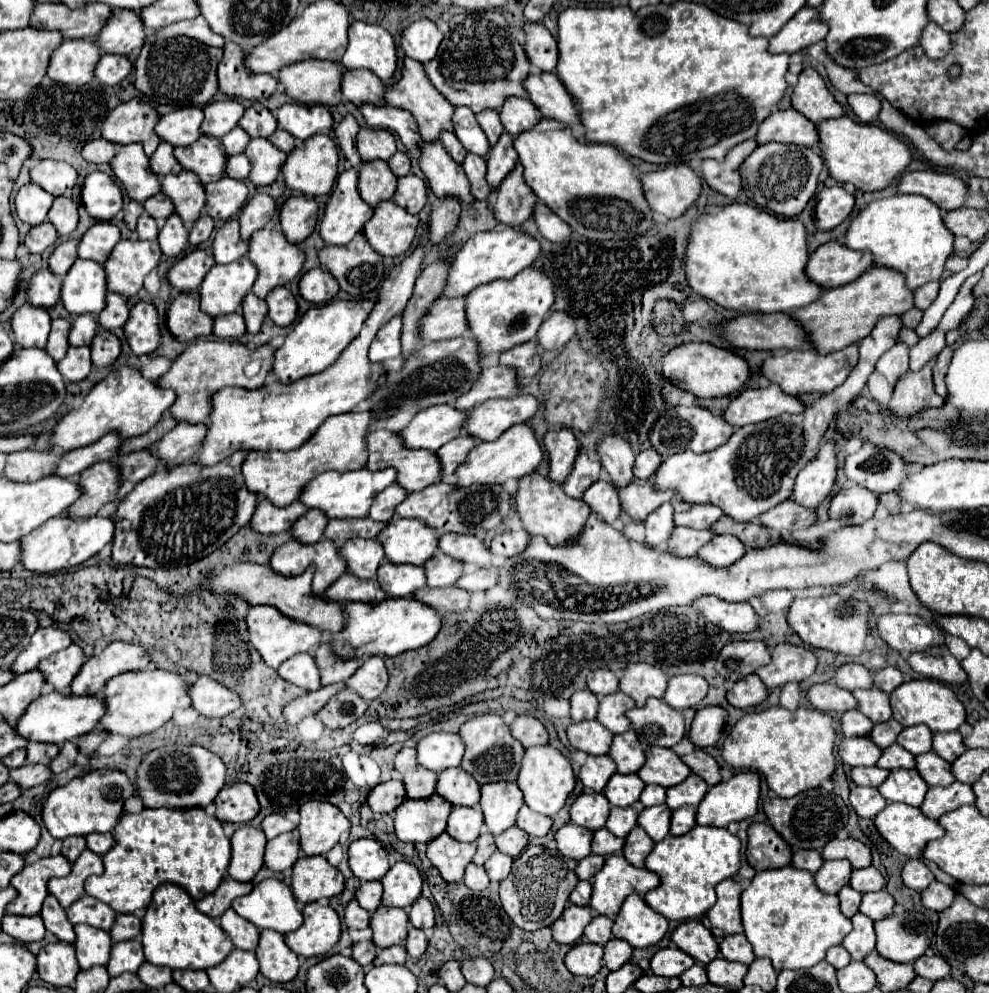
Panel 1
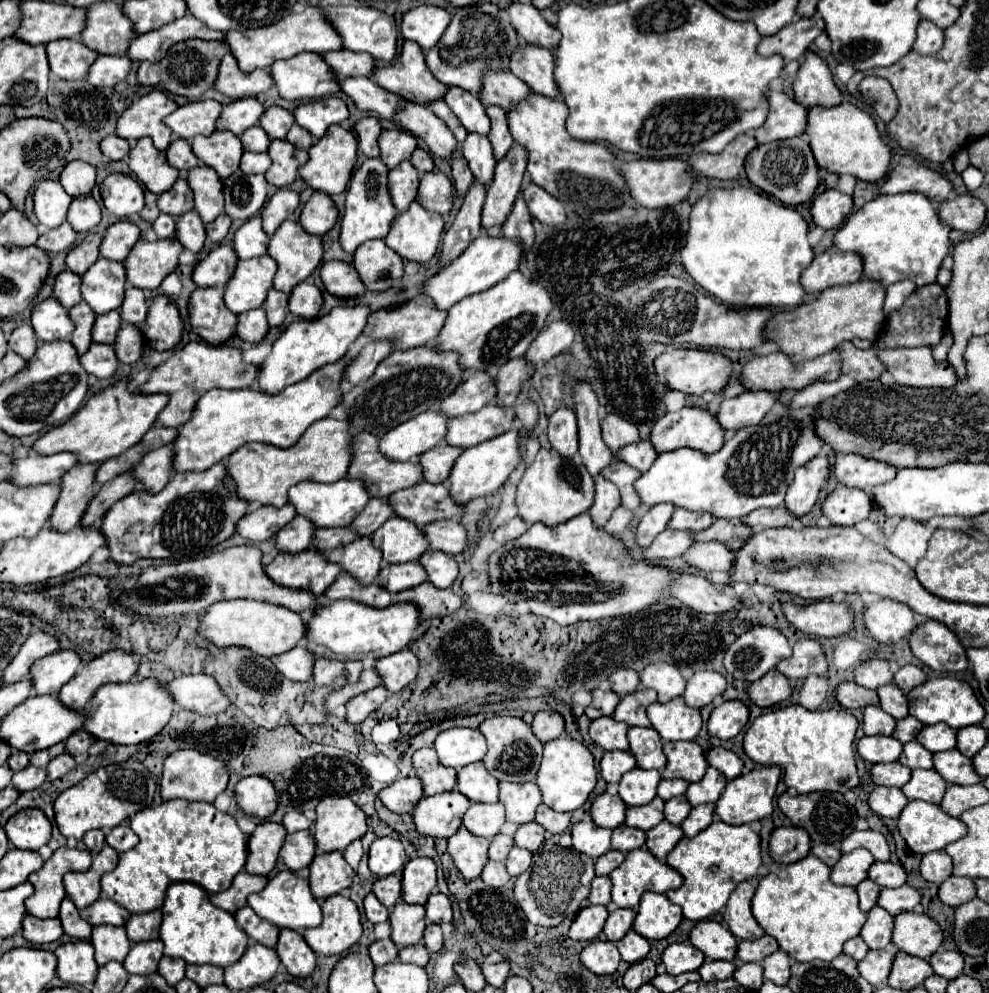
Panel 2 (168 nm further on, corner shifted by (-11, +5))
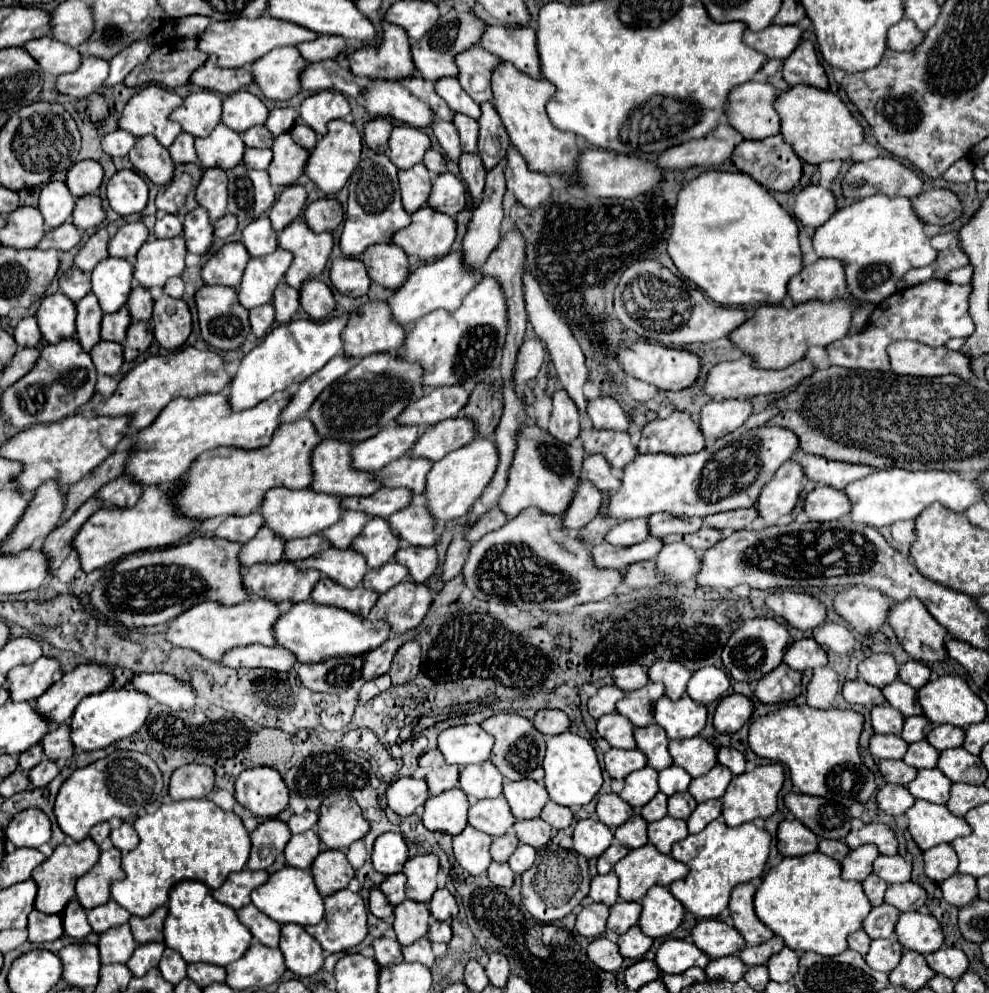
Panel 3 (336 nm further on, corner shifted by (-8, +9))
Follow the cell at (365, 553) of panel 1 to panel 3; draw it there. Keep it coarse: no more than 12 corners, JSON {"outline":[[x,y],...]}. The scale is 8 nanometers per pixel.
{"outline":[[327,548],[301,560],[299,570],[355,588],[367,574],[361,554]]}

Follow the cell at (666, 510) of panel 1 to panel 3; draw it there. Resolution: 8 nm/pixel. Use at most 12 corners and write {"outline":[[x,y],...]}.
{"outline":[[647,518],[625,520],[605,534],[613,546],[633,546],[649,536]]}

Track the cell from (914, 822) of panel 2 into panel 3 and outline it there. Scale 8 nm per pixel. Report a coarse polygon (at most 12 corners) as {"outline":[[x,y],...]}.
{"outline":[[917,800],[909,834],[921,850],[959,836],[971,826],[947,806]]}

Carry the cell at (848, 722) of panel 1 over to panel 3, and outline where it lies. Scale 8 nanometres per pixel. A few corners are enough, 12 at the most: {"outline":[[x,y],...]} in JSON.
{"outline":[[889,704],[871,710],[873,730],[899,734],[905,718]]}

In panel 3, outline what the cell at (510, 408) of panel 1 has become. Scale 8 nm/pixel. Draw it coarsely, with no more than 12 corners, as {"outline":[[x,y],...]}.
{"outline":[[463,416],[427,426],[407,454],[437,462],[477,430]]}

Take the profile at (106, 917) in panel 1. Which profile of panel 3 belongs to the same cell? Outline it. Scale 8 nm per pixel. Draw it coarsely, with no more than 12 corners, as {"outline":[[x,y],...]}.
{"outline":[[115,900],[89,910],[91,928],[103,934],[131,914]]}

